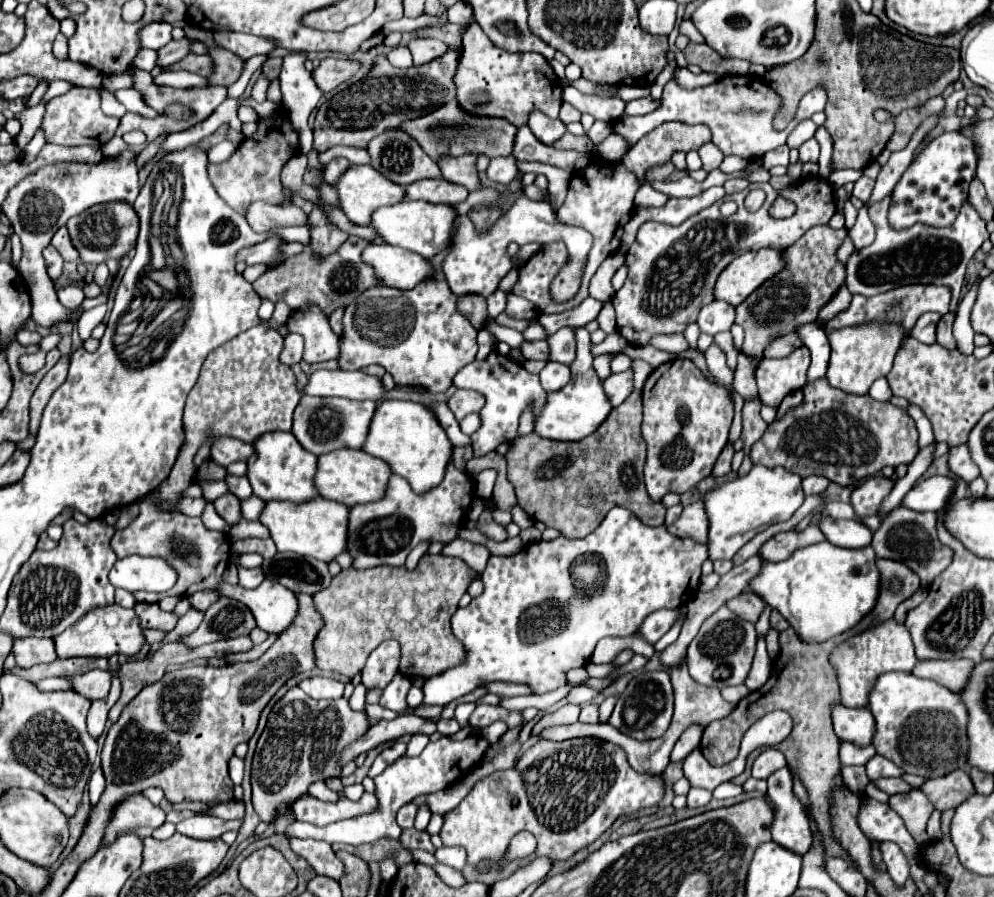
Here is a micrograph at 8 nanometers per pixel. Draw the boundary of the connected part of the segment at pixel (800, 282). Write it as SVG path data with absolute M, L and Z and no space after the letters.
M828 225L812 227L804 239L796 241L792 247L784 249L788 259L788 271L782 271L776 275L776 279L770 279L764 283L764 287L758 287L740 307L736 307L736 323L744 327L744 345L742 351L746 355L762 357L764 347L790 331L794 331L800 323L812 323L818 317L818 309L830 301L830 297L836 293L840 283L844 283L846 271L836 259L836 247L840 245L840 239L844 239L846 229L834 231Z

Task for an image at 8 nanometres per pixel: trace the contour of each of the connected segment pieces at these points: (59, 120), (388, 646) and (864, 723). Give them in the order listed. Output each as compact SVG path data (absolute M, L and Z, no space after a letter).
M72 87L68 93L54 97L46 103L46 113L42 119L40 129L44 131L46 143L64 145L64 147L78 147L90 145L94 149L102 149L108 139L116 133L118 119L106 117L100 109L100 91L92 87Z
M394 639L384 641L366 661L366 667L362 669L362 683L366 689L376 687L386 687L392 677L399 672L401 658L400 643Z
M834 707L832 709L834 731L842 741L850 741L858 747L866 747L872 743L872 735L876 733L876 721L870 709L848 709Z

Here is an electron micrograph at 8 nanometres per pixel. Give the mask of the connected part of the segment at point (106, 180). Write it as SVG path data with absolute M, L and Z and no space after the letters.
M124 151L106 163L56 163L52 167L44 167L44 171L22 179L2 203L2 211L10 219L14 233L22 239L22 259L18 263L18 271L24 277L24 283L28 283L28 291L32 295L32 319L40 327L50 329L58 323L76 321L80 317L80 313L70 313L64 305L60 305L56 285L46 273L42 249L50 243L52 235L66 225L70 217L80 215L84 209L110 201L134 203L140 191L134 157L136 153Z

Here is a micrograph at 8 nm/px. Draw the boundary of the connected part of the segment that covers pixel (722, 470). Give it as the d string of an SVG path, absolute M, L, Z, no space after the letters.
M728 443L724 447L724 451L720 453L714 469L712 469L712 477L724 477L730 473L730 463L732 463L732 455L734 455L734 449L732 449L732 443Z

